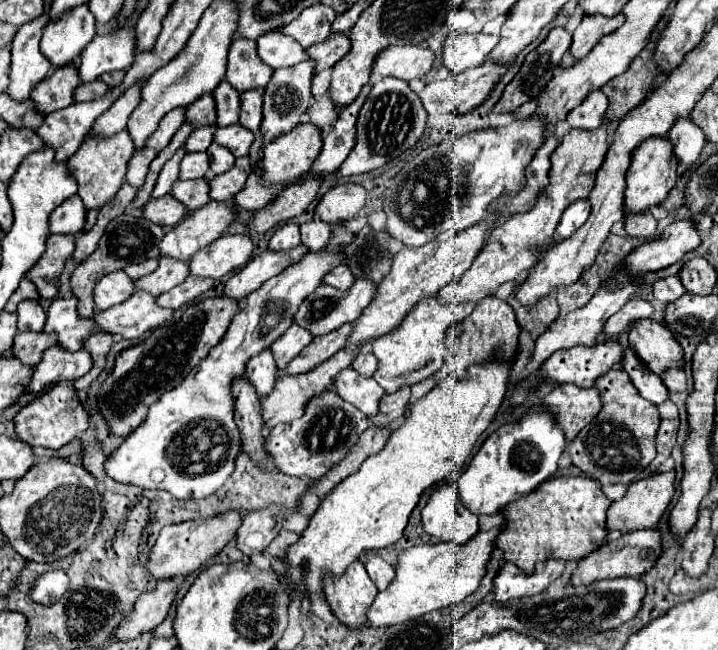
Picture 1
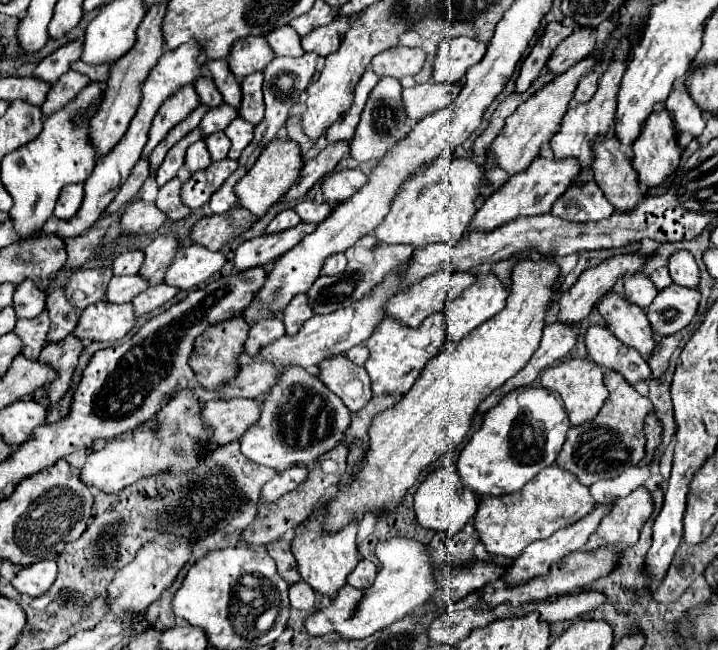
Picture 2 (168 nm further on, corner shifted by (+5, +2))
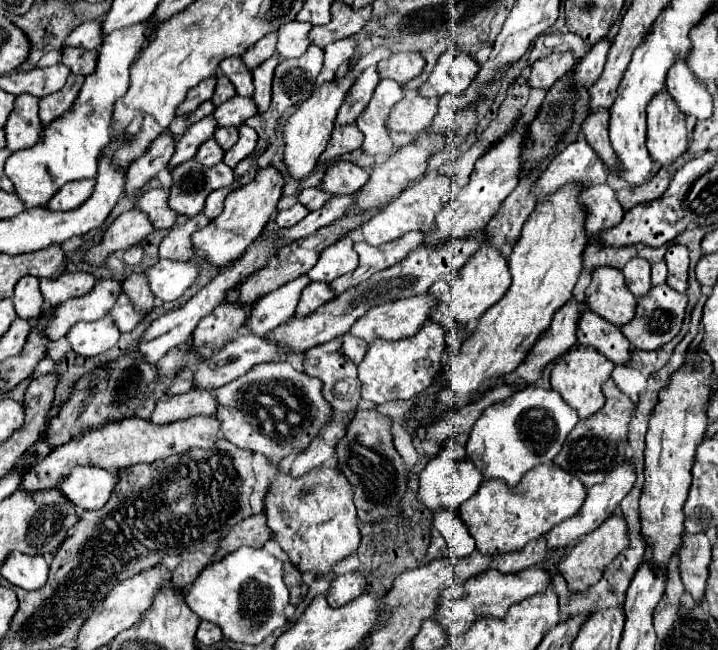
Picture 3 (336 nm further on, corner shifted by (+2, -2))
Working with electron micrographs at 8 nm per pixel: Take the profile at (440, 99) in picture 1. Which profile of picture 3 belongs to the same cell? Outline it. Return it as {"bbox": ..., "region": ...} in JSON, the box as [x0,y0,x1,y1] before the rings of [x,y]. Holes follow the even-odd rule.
{"bbox":[385,96,439,136],"region":[[[417,96],[415,100],[403,98],[391,108],[385,126],[389,132],[405,132],[415,136],[421,130],[425,130],[427,124],[431,124],[435,104],[439,104],[439,98],[421,98],[421,96]]]}

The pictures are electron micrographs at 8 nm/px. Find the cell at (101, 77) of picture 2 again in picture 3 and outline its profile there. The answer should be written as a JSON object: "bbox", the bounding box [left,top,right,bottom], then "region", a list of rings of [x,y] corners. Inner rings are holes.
{"bbox":[61,48,97,76],"region":[[[63,48],[63,58],[61,62],[71,68],[73,74],[87,76],[95,70],[97,62],[97,50],[87,50],[87,48]]]}

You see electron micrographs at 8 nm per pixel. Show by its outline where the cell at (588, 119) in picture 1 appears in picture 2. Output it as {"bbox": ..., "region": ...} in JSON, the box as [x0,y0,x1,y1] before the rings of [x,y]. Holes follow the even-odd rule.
{"bbox":[574,70,600,102],"region":[[[592,70],[588,76],[584,76],[578,82],[578,88],[574,92],[574,102],[590,102],[590,98],[596,94],[598,78],[600,78],[600,72],[598,70]]]}

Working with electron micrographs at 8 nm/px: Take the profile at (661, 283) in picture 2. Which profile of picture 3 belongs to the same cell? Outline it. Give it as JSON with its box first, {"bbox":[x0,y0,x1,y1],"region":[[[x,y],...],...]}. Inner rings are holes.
{"bbox":[651,262,667,286],"region":[[[665,262],[651,264],[651,284],[657,286],[657,284],[663,284],[665,280],[667,280],[667,266],[665,266]]]}

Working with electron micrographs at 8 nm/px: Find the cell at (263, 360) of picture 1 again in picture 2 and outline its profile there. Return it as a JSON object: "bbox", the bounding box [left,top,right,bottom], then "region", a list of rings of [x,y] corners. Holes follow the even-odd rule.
{"bbox":[244,314,284,358],"region":[[[282,314],[274,316],[272,320],[258,320],[254,326],[250,326],[248,340],[244,344],[244,354],[248,358],[254,358],[260,354],[260,350],[272,342],[276,342],[280,336],[284,336],[284,324]]]}

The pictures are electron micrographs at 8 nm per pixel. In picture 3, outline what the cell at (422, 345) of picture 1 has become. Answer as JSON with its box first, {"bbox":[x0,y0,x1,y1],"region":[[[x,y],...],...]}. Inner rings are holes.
{"bbox":[357,322,445,404],"region":[[[427,322],[415,336],[403,338],[397,342],[375,340],[363,362],[357,366],[359,380],[361,380],[361,396],[375,404],[385,404],[391,400],[411,400],[421,394],[435,378],[435,374],[443,368],[441,356],[445,350],[445,332],[437,326]]]}

